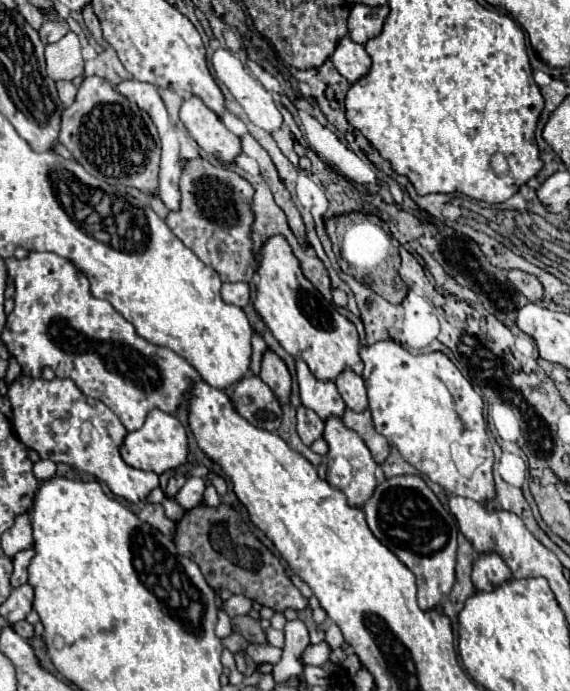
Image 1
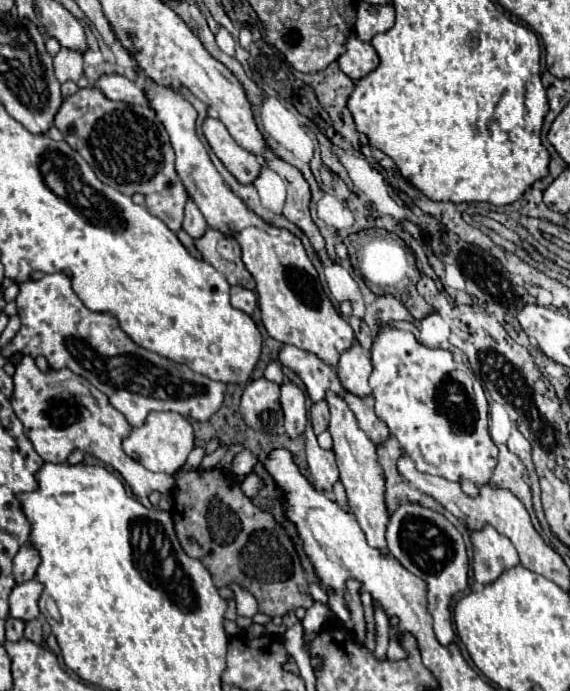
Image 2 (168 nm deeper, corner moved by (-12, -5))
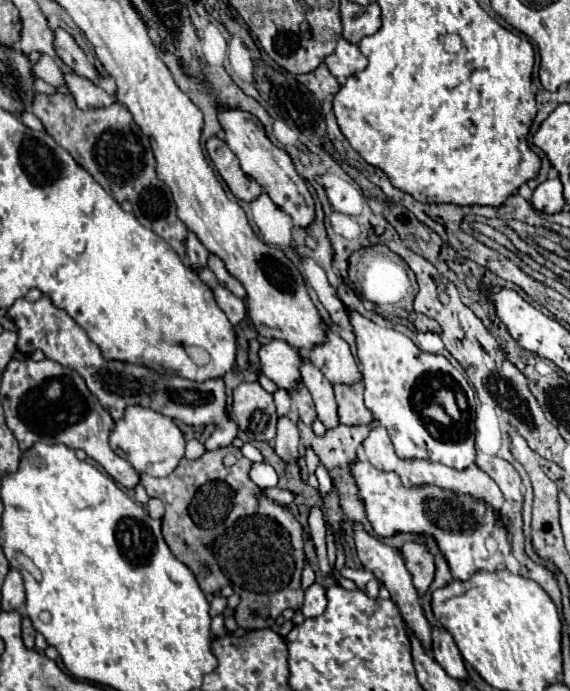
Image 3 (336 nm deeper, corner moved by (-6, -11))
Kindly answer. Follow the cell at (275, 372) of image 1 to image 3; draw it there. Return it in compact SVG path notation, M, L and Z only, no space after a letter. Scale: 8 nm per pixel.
M282 416L278 420L278 432L276 432L276 438L274 438L276 454L284 462L294 462L300 456L298 444L300 444L300 434L298 434L296 422L292 422L288 416Z

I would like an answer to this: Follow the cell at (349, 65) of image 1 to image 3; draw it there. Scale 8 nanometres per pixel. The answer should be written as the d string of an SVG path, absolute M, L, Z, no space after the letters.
M344 38L338 40L338 46L336 46L334 54L328 56L324 62L326 62L328 70L338 80L344 80L344 78L348 78L348 76L352 76L352 74L356 74L356 72L360 72L360 70L364 70L368 66L368 60L360 52L360 48L354 46L354 44L350 44Z

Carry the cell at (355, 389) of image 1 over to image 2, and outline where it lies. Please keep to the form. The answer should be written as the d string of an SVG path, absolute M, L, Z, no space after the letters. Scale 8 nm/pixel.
M354 342L344 354L340 354L340 360L334 370L348 392L356 396L366 396L372 392L368 386L368 378L372 374L372 362L362 352L358 342Z

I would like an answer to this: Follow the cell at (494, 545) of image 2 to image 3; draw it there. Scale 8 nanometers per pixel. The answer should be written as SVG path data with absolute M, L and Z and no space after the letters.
M364 460L356 462L352 472L376 536L392 536L394 532L432 534L458 580L470 580L480 570L496 572L506 568L504 558L510 554L506 528L496 526L494 510L486 508L486 504L478 504L468 496L454 496L454 492L442 492L434 486L406 488L394 472L382 472Z

